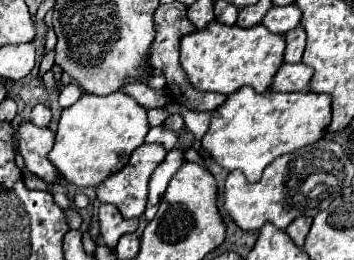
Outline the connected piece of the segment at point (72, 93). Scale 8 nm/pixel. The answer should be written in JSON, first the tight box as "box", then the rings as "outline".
{"box":[60,85,82,107],"outline":[[[66,85],[62,91],[60,91],[60,107],[70,107],[74,105],[82,95],[82,89],[78,85]]]}

